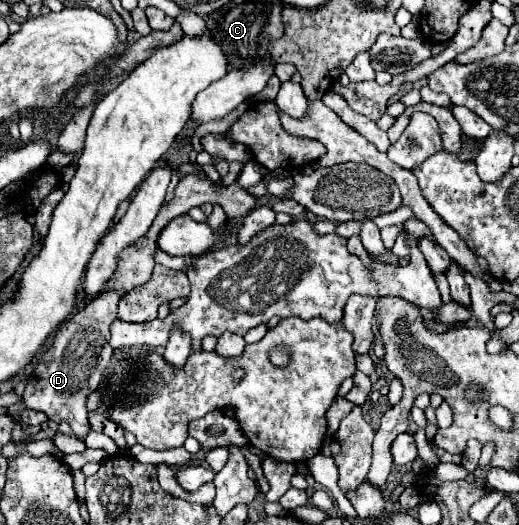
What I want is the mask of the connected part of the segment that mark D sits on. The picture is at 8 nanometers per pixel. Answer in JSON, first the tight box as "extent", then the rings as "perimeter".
{"extent":[25,290,121,436],"perimeter":[[[121,290],[103,292],[91,304],[71,316],[71,320],[67,320],[63,328],[59,328],[53,346],[39,358],[33,370],[33,380],[25,386],[25,408],[45,412],[53,422],[69,422],[73,434],[77,436],[85,436],[89,432],[87,398],[97,390],[101,376],[113,358],[113,348],[109,344],[109,326],[117,318],[117,304],[121,296]]]}

